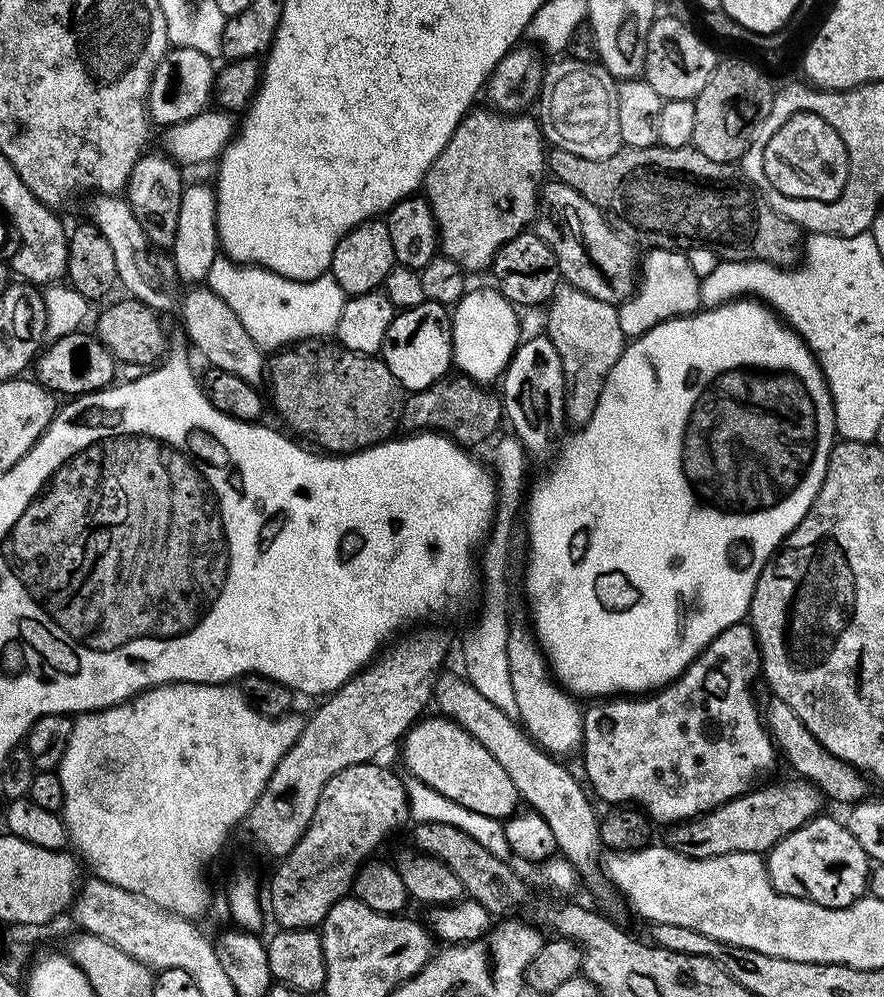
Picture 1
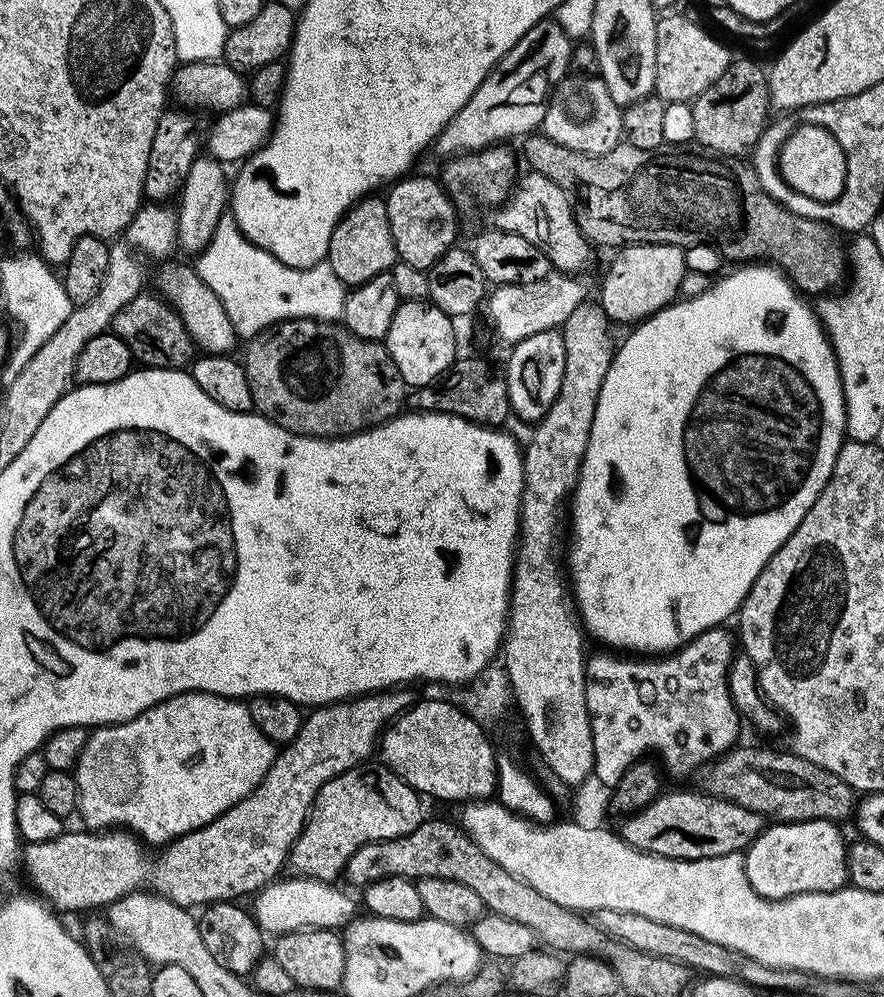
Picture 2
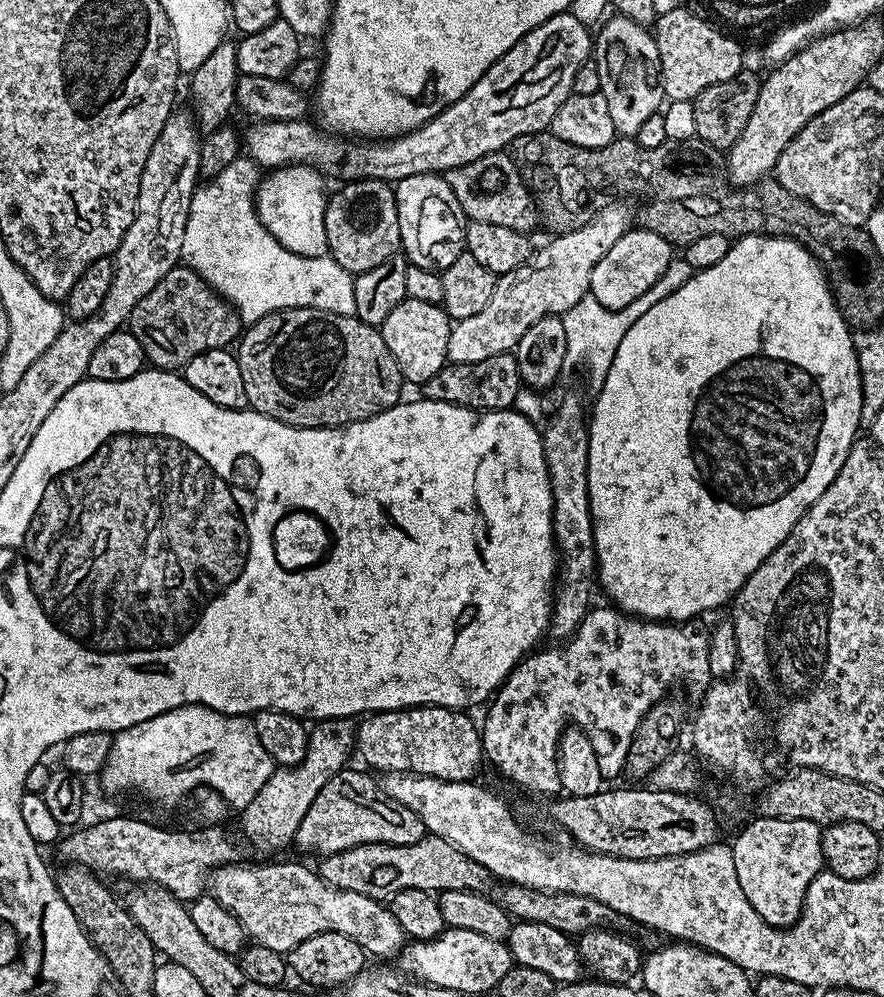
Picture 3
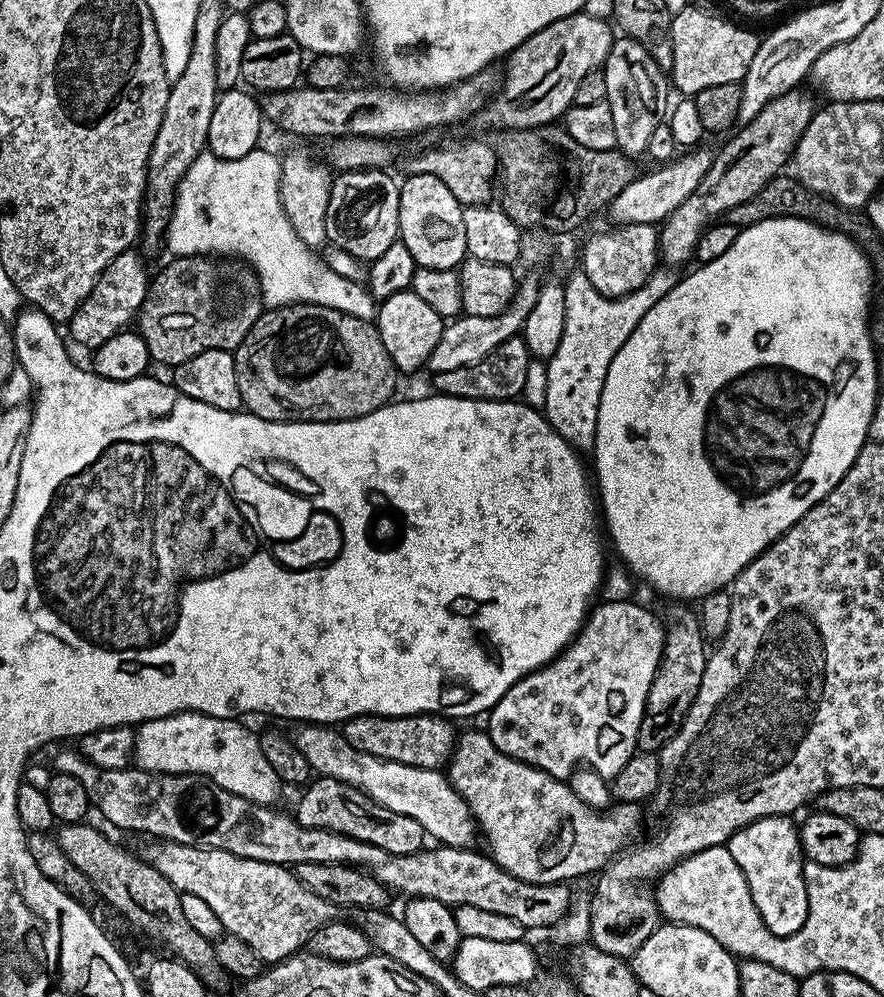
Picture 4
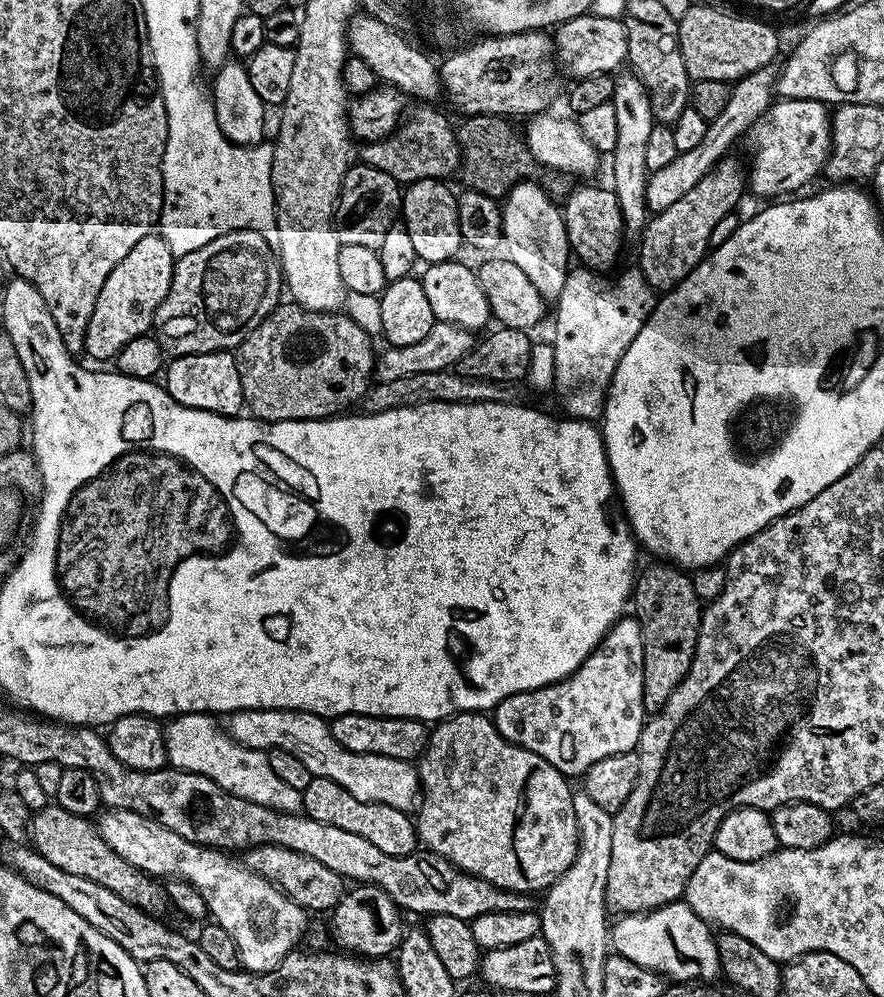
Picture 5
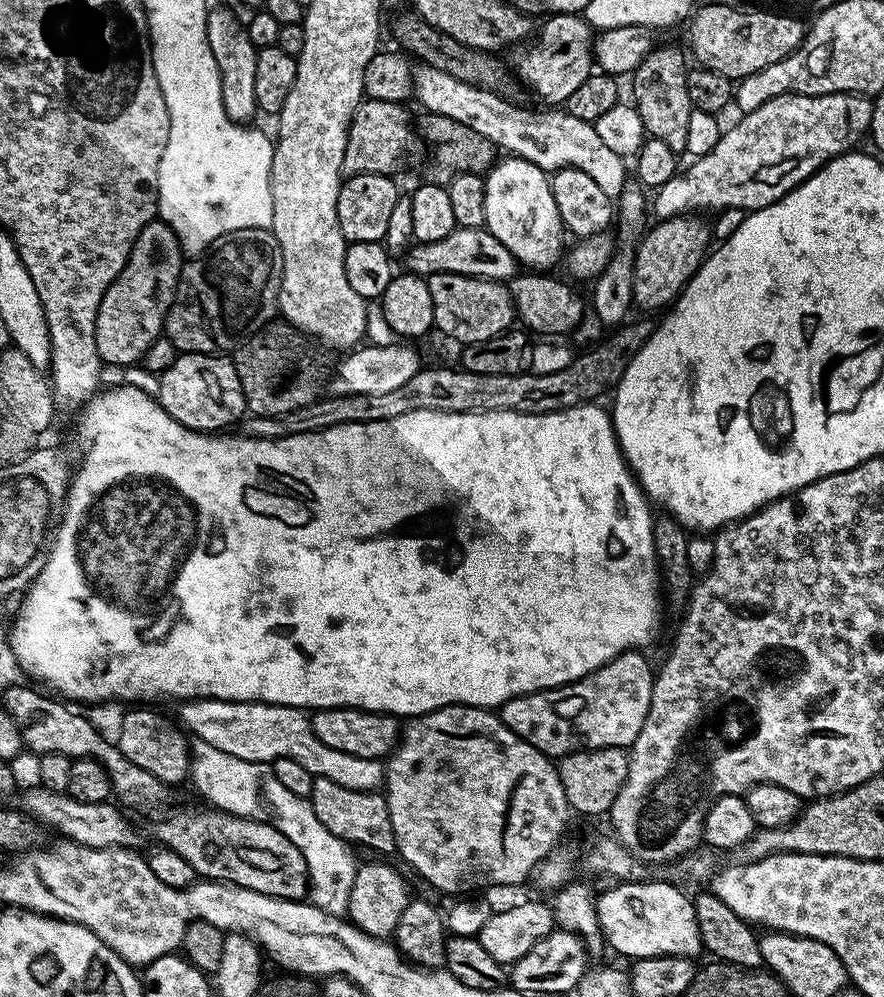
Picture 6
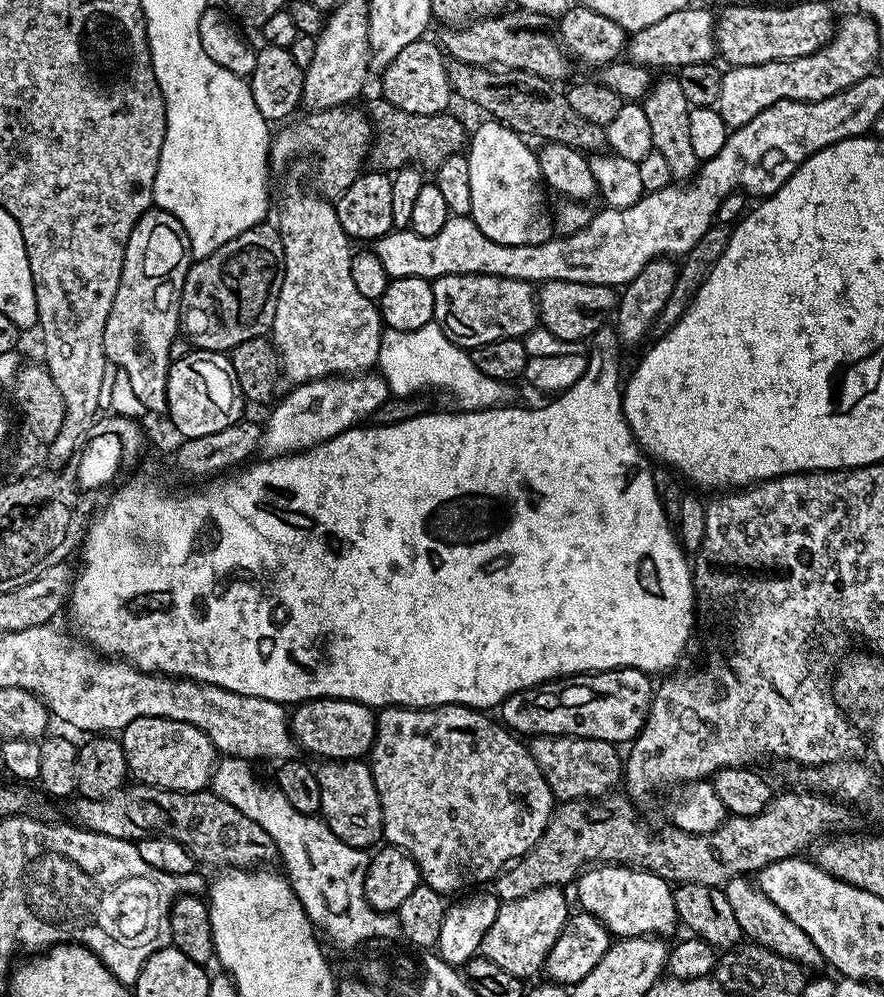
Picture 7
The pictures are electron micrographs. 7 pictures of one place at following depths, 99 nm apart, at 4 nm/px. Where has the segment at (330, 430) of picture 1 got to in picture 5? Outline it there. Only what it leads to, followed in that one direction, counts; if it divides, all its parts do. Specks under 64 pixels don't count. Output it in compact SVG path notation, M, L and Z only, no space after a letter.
M295 302L277 304L234 352L247 411L265 422L327 420L347 413L351 404L359 405L363 401L373 383L378 352L372 349L372 344L373 337L368 336L358 322L339 311L315 312Z

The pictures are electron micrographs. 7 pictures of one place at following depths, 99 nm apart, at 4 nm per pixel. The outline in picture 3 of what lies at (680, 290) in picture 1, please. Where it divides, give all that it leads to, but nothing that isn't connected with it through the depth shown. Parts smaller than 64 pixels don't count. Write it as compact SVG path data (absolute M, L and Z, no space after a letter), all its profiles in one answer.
M642 226L633 227L610 250L598 266L594 266L594 274L590 274L590 286L588 291L597 299L602 306L612 311L622 310L623 307L629 306L636 298L639 298L650 290L660 278L674 259L674 245L666 242L658 234L646 230Z

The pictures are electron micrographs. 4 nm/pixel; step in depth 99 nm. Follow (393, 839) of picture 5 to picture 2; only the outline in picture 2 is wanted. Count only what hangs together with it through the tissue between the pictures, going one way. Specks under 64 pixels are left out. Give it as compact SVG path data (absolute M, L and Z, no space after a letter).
M368 762L359 768L346 770L330 778L330 782L326 782L318 790L312 809L308 811L308 820L288 854L288 864L293 868L291 870L293 873L306 876L309 880L339 881L350 858L359 848L379 840L393 840L410 834L410 830L418 830L420 823L426 819L425 801L420 793L415 792L402 778L398 778L398 774L385 768L383 763L372 763Z

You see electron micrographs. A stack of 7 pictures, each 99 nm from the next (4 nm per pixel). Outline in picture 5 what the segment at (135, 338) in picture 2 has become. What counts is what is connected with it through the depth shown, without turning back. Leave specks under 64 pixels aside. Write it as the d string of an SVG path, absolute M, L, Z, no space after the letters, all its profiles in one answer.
M243 228L222 234L214 238L214 242L206 242L206 246L190 250L190 254L175 257L170 290L166 290L166 298L162 298L162 306L158 306L156 316L152 319L155 338L169 357L235 350L281 303L280 261L273 245L269 241L268 245L264 238L264 232Z

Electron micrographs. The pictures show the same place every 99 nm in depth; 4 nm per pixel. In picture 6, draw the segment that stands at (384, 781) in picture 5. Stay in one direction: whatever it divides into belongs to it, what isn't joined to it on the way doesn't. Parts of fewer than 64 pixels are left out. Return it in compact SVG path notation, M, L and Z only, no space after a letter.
M185 700L179 708L179 723L195 739L206 741L214 750L222 750L222 754L234 754L234 758L263 764L271 764L278 758L294 758L294 762L310 770L313 778L330 778L330 782L338 782L338 786L359 792L384 788L385 765L370 758L354 758L354 754L326 746L326 742L314 734L307 711L254 700Z

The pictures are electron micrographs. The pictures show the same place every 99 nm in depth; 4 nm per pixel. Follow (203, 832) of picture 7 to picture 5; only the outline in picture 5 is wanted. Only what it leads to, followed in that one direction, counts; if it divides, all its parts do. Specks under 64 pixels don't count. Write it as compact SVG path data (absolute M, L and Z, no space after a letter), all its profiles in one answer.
M263 844L257 848L247 849L242 856L243 863L248 865L259 876L264 876L280 888L298 906L302 906L309 913L331 913L346 894L346 881L344 877L334 874L334 870L326 870L322 862L310 858L308 854L298 854L296 850L286 850L282 846Z

